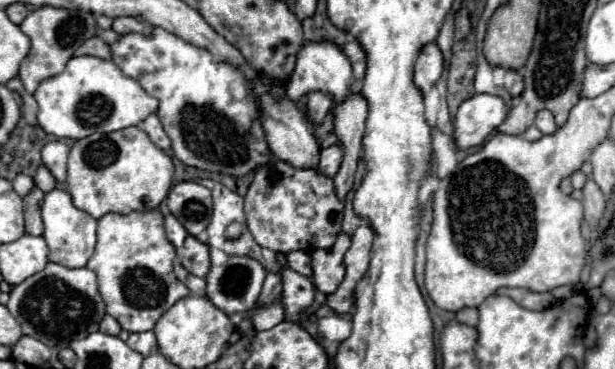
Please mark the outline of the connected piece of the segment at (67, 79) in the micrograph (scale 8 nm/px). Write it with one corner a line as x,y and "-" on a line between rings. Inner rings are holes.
73,57
63,73
45,79
35,99
39,105
37,121
41,129
57,139
85,139
91,133
111,133
139,125
145,117
157,111
159,103
135,79
123,75
113,63
97,57

